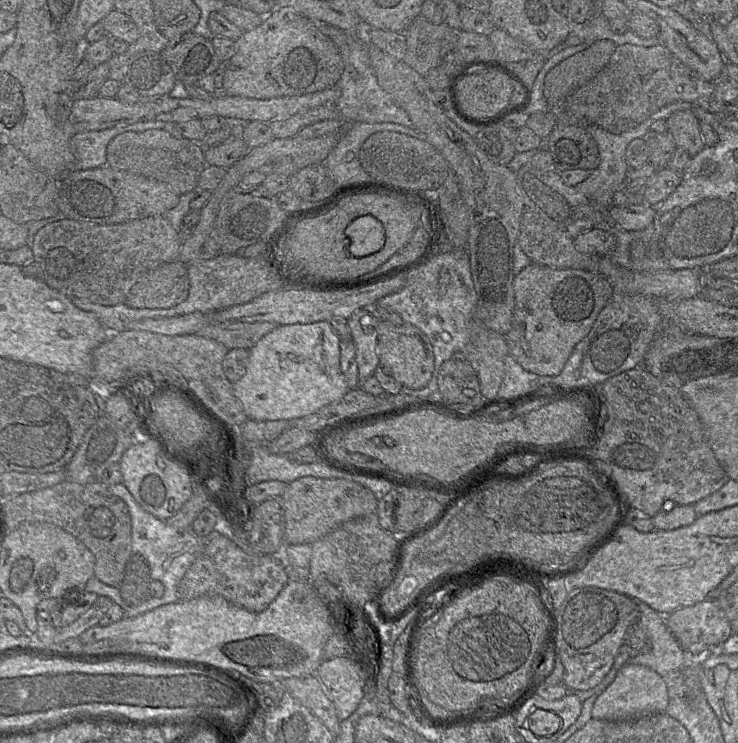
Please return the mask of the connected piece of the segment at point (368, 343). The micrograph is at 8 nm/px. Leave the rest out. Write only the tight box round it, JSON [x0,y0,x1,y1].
[348,309,380,383]

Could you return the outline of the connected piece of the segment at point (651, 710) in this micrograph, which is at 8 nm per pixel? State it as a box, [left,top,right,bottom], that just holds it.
[591,663,668,721]

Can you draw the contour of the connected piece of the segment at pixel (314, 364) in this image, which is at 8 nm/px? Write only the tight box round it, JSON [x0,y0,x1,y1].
[232,321,348,419]

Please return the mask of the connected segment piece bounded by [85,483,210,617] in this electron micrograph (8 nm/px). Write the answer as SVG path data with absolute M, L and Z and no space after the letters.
M123 483L110 485L108 489L113 495L121 498L128 506L132 526L132 554L139 554L145 558L150 568L151 580L158 580L163 583L164 595L161 598L151 598L140 605L127 605L121 597L119 587L109 586L101 582L95 576L92 576L87 581L85 591L110 598L124 610L125 617L135 617L160 606L178 601L178 585L187 570L209 543L210 534L200 537L193 531L192 525L184 531L176 530L168 525L166 520L160 520L151 513L145 511L135 501Z

